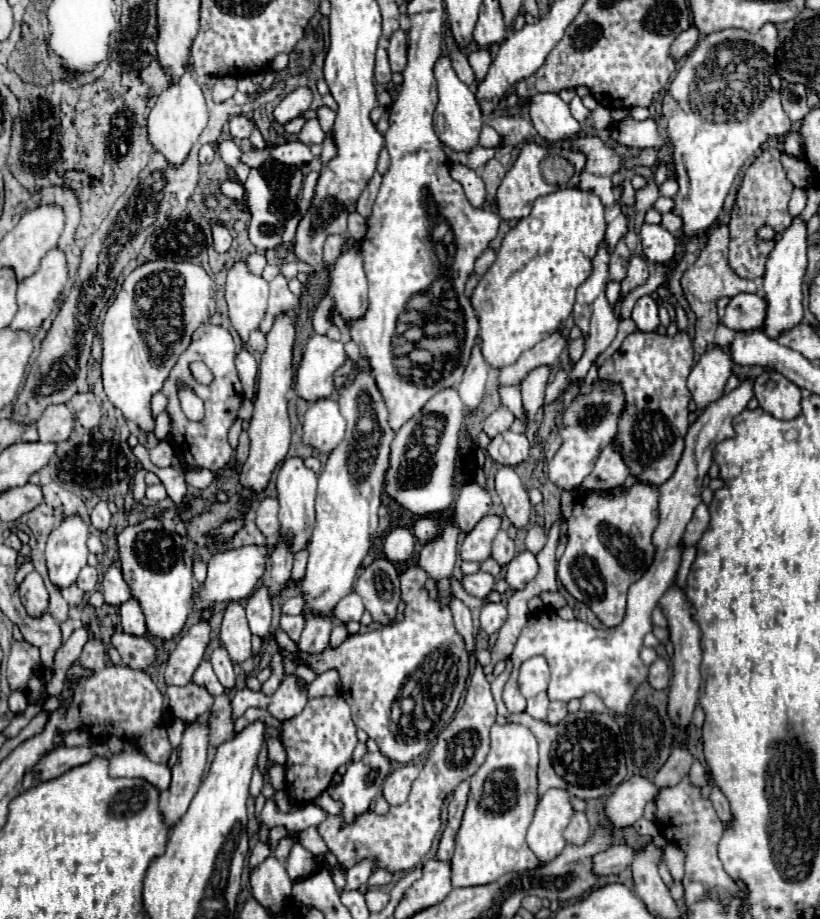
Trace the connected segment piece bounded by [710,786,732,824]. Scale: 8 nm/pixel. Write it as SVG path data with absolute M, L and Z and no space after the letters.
M718 786L712 788L712 792L710 792L710 802L714 804L714 808L716 808L718 816L722 818L722 822L726 824L726 822L732 818L732 816L730 816L730 806L728 806L728 800L726 800L726 796L722 794L722 790L720 790Z

